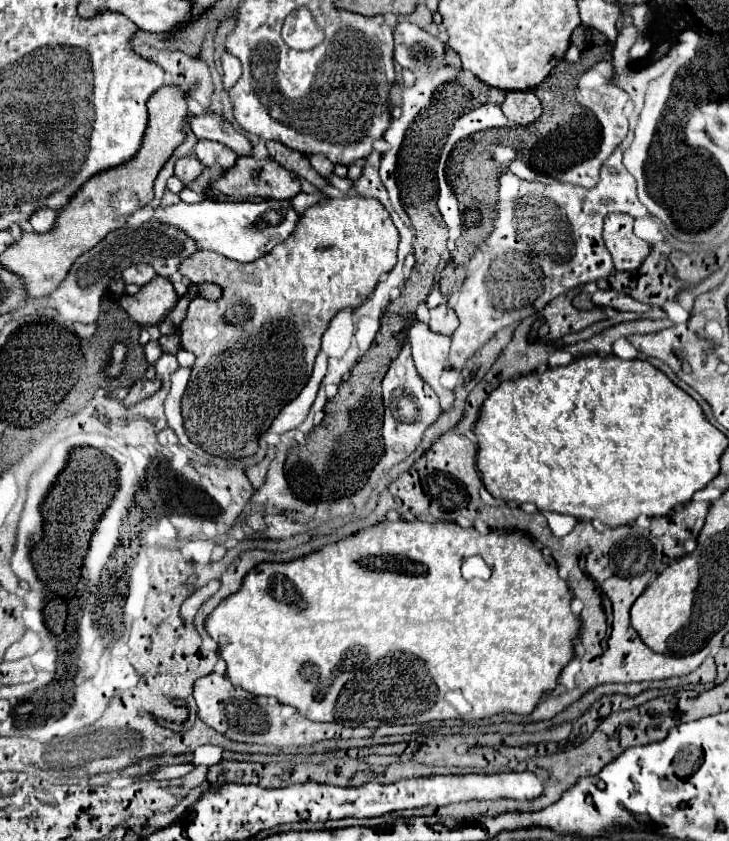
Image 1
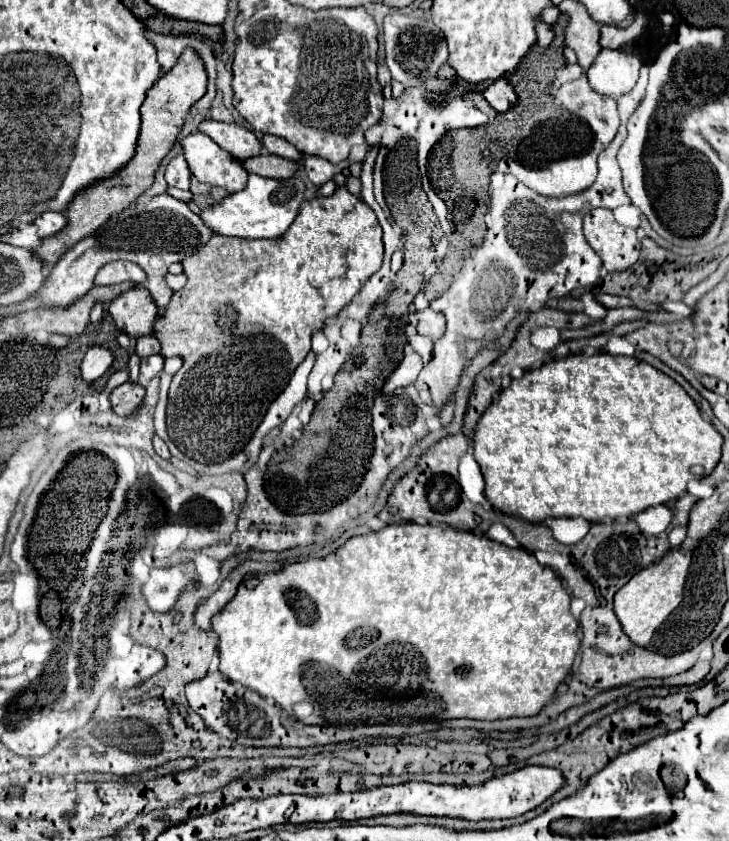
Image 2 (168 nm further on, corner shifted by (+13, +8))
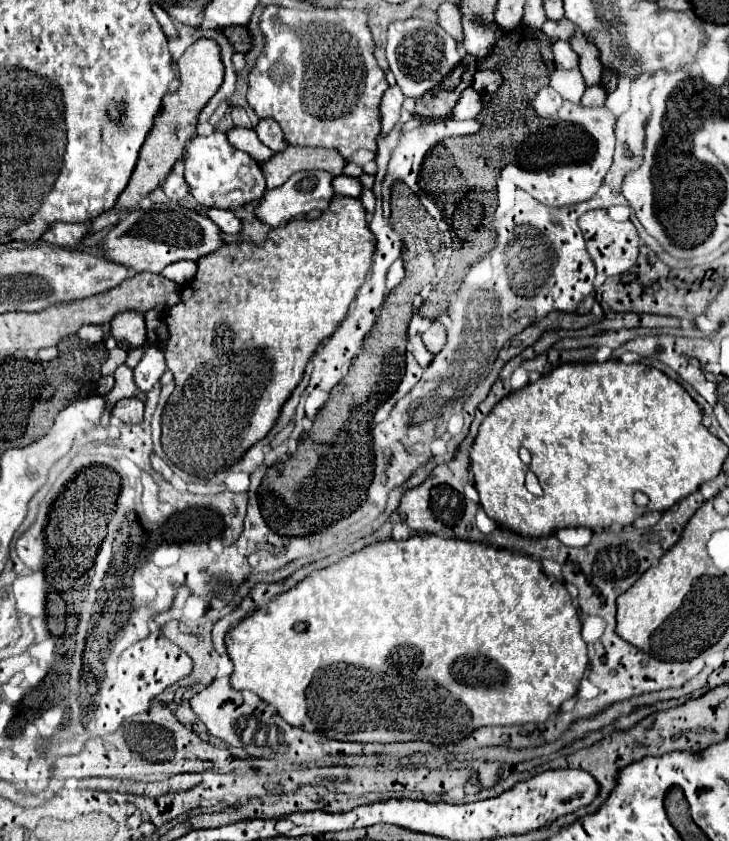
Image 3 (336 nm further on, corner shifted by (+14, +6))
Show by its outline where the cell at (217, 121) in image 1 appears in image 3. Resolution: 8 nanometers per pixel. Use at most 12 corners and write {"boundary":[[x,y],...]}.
{"boundary":[[233,127],[227,135],[235,149],[257,163],[273,155],[253,129]]}

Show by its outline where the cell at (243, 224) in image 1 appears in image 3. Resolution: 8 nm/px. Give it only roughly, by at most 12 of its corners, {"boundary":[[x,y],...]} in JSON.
{"boundary":[[307,171],[265,191],[255,217],[271,229],[327,209],[333,175]]}

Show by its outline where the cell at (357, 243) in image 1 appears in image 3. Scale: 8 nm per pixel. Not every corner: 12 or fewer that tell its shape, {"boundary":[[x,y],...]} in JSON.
{"boundary":[[355,197],[195,263],[165,455],[269,433],[373,265]]}

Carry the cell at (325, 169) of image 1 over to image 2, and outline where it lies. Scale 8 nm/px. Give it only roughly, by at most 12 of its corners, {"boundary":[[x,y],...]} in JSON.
{"boundary":[[314,155],[304,157],[308,179],[322,187],[350,167],[350,159],[330,163]]}

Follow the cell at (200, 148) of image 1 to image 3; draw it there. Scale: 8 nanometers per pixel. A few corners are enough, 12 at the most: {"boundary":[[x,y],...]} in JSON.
{"boundary":[[225,133],[185,147],[185,181],[203,207],[263,197],[255,159]]}

